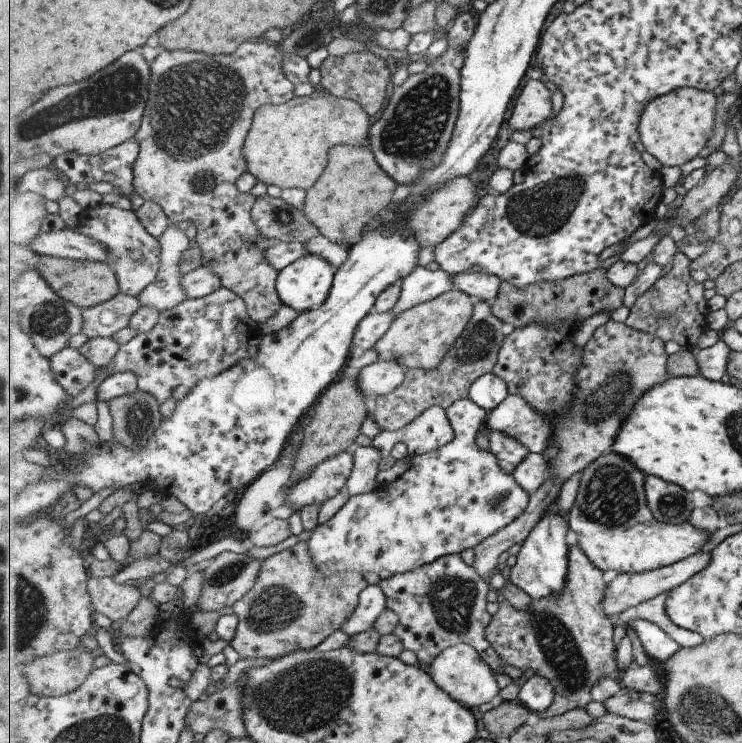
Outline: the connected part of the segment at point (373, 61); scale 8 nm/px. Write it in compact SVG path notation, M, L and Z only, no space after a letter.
M351 52L342 56L328 54L318 70L321 76L319 83L329 94L362 104L369 116L375 116L383 108L387 98L387 86L392 77L384 59L369 52Z

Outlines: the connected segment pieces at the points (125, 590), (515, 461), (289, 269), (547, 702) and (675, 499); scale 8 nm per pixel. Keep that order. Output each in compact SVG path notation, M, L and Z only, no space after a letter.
M112 577L90 578L88 589L94 599L96 612L111 621L123 621L141 602L143 594L133 584L117 584Z
M490 430L489 432L490 450L499 457L501 466L513 475L514 470L530 453L530 450L524 444L521 444L521 441L511 438L501 431Z
M308 255L286 266L277 287L283 304L299 314L321 308L334 286L335 269L317 255Z
M535 675L521 687L517 699L540 715L555 702L557 691L547 677Z
M655 475L646 476L646 497L655 518L662 523L687 523L695 510L691 491Z

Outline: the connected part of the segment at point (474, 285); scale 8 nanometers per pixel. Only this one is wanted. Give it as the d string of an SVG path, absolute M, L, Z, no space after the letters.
M467 271L454 275L454 286L471 295L473 299L487 301L493 304L498 297L502 281L499 276L487 271Z

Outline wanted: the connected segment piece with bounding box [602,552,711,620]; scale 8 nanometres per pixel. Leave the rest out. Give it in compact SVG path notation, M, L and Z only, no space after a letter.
M711 552L709 553L695 553L690 557L684 558L679 562L653 569L644 573L621 573L612 580L608 582L608 587L606 588L605 601L602 602L602 606L605 607L606 615L614 620L617 618L618 614L621 614L623 610L631 608L631 606L637 606L645 600L651 600L667 590L673 590L678 586L681 586L687 579L695 576L701 569L706 569L711 558Z

